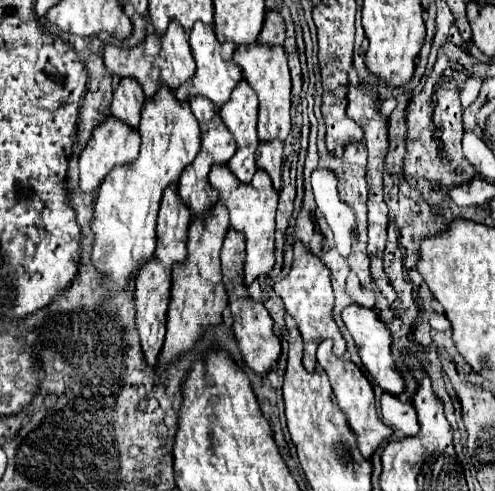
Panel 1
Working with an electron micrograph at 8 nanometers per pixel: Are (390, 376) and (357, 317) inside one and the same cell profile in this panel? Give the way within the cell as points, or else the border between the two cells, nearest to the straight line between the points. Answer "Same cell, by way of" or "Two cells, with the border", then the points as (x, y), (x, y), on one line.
Same cell, by way of (382, 346)

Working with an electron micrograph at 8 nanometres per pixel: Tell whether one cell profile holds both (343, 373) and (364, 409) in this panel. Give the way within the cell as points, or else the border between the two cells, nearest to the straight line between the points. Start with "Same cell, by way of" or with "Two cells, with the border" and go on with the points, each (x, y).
Same cell, by way of (355, 391)

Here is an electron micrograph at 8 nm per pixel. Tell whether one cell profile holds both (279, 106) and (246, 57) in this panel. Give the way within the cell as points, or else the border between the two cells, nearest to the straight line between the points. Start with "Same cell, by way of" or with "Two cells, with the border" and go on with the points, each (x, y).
Same cell, by way of (278, 84), (261, 61)

